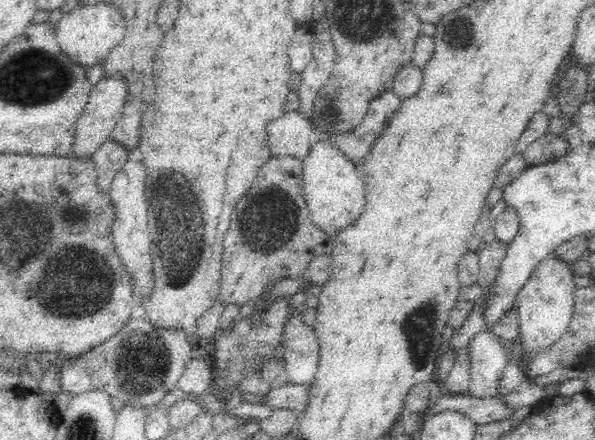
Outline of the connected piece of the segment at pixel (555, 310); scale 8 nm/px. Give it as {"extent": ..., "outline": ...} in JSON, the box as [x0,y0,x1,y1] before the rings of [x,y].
{"extent":[514,254,574,361],"outline":[[[550,254],[539,262],[531,277],[517,293],[514,309],[518,313],[518,336],[521,338],[522,348],[526,351],[525,361],[539,351],[549,350],[549,347],[555,341],[559,341],[567,331],[574,313],[574,276],[569,263]]]}

